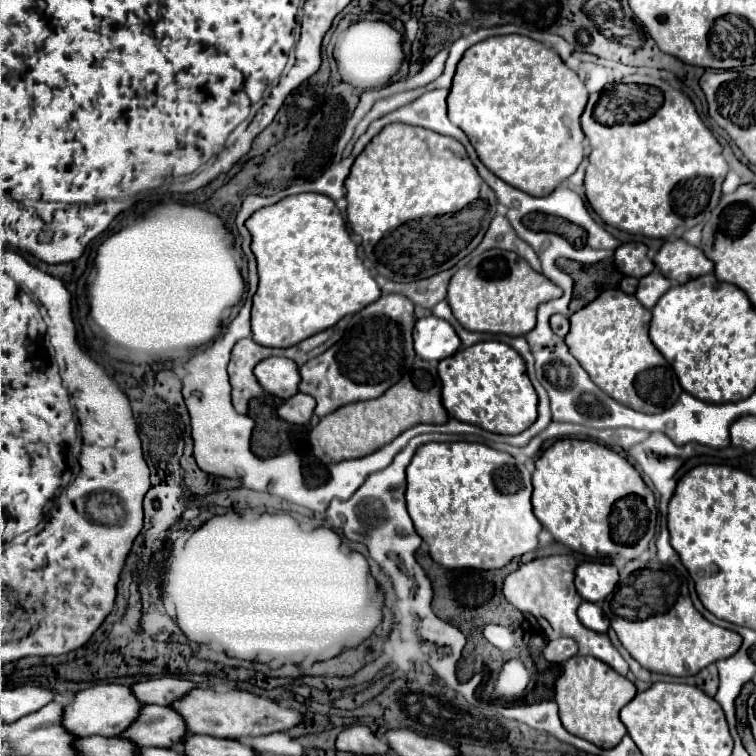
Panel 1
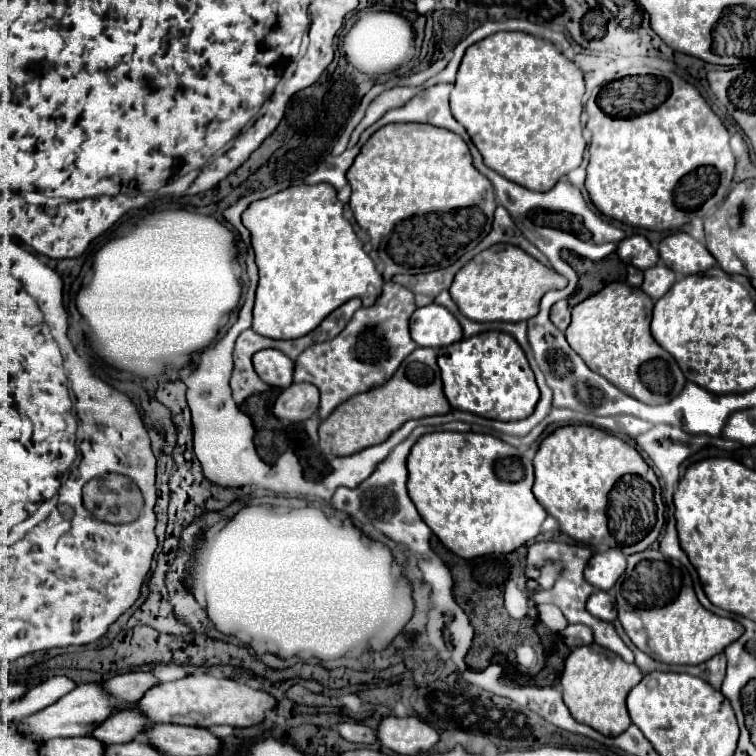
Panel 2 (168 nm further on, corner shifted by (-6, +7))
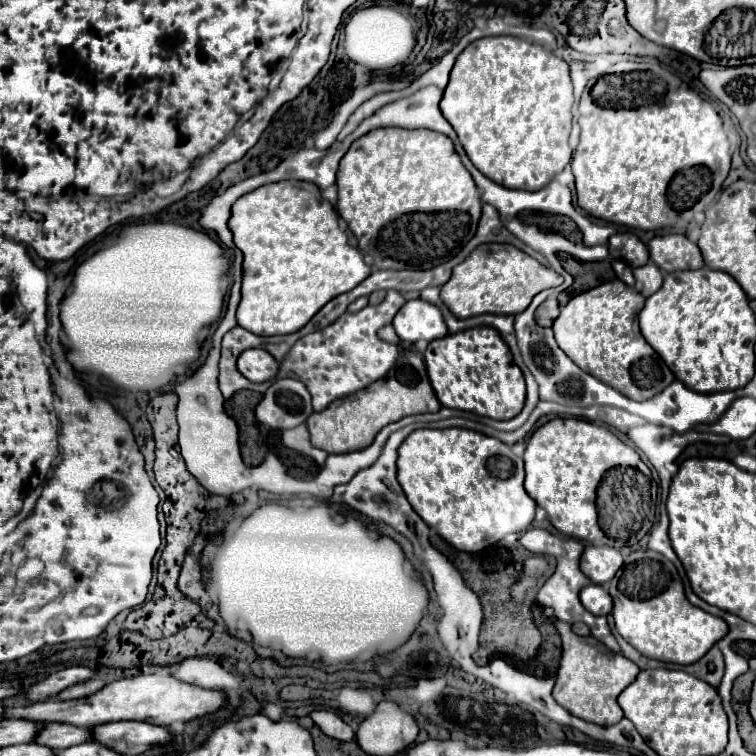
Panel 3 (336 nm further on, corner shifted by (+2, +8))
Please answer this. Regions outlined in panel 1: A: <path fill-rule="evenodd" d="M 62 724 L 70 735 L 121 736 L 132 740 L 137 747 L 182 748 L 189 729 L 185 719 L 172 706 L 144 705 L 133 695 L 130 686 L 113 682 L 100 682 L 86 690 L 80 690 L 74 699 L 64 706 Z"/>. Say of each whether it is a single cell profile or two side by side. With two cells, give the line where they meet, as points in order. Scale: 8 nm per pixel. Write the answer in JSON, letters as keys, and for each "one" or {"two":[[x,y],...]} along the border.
{"A":{"two":[[144,705],[136,719],[120,735]]}}

